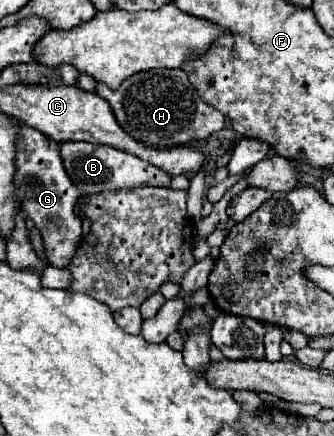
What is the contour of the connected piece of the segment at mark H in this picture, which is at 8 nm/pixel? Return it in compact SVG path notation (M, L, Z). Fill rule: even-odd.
M182 68L138 72L126 78L116 90L108 88L102 82L96 82L96 94L110 104L118 124L126 134L152 148L184 146L192 140L208 138L210 134L222 130L226 124L226 116L198 96L196 88Z

